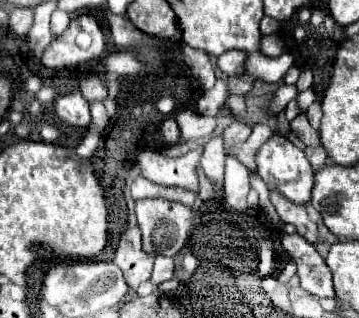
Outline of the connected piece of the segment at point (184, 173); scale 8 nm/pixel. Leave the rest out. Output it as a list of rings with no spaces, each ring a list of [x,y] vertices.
[[[204,146],[187,152],[185,156],[179,158],[167,158],[159,152],[141,152],[139,154],[139,170],[145,178],[157,182],[157,184],[175,184],[191,190],[199,190],[199,180],[197,180],[197,164],[203,154]]]

